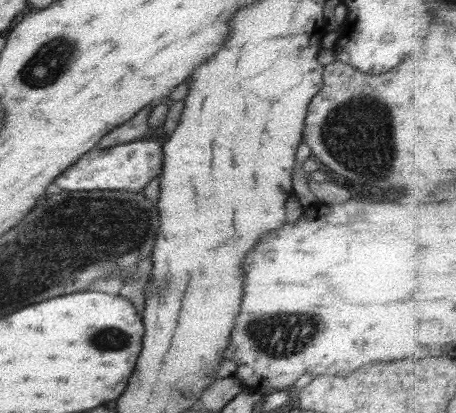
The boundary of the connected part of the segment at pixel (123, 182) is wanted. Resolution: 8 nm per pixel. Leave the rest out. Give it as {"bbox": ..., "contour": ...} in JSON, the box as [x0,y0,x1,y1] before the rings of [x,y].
{"bbox":[53,139,162,192],"contour":[[[135,139],[133,142],[113,145],[109,148],[89,149],[81,155],[75,164],[61,172],[53,184],[61,190],[107,190],[119,192],[137,192],[152,179],[161,175],[162,146],[157,141]]]}

